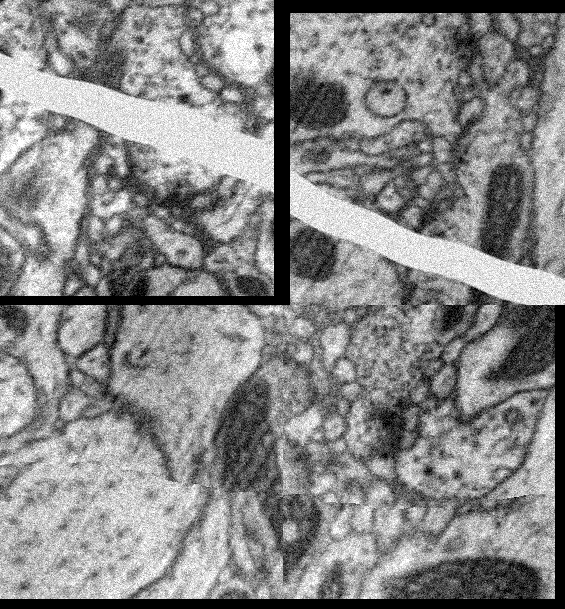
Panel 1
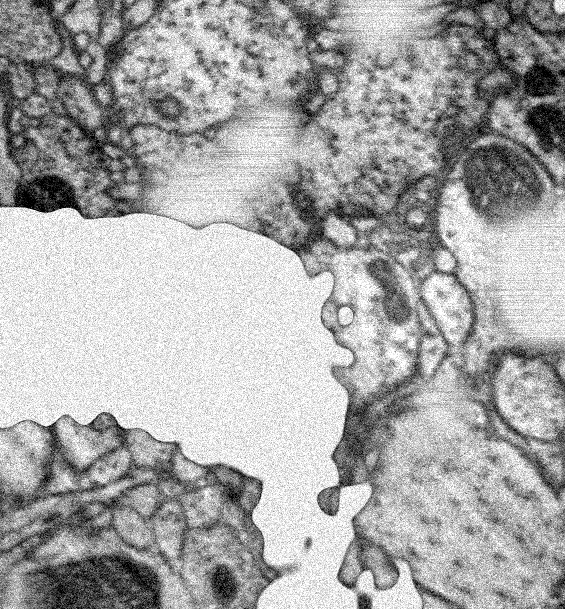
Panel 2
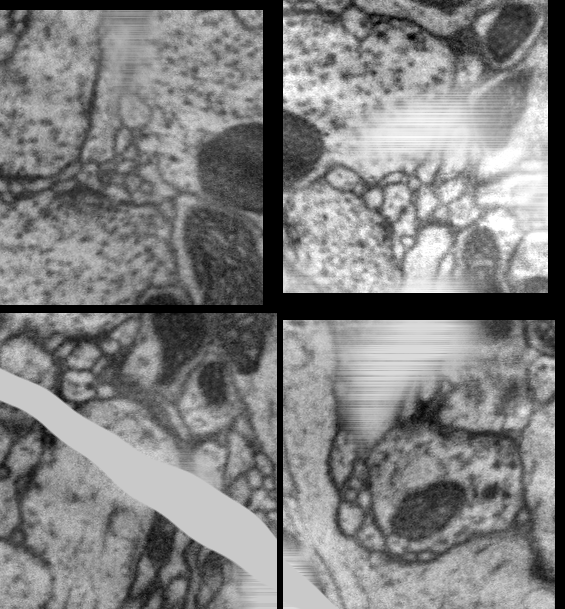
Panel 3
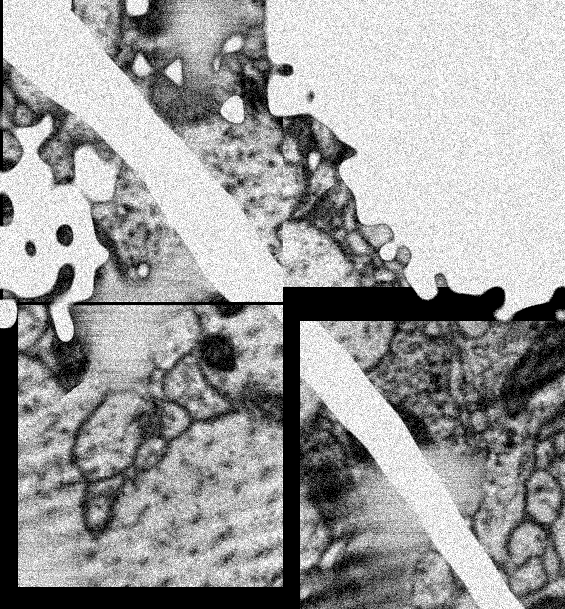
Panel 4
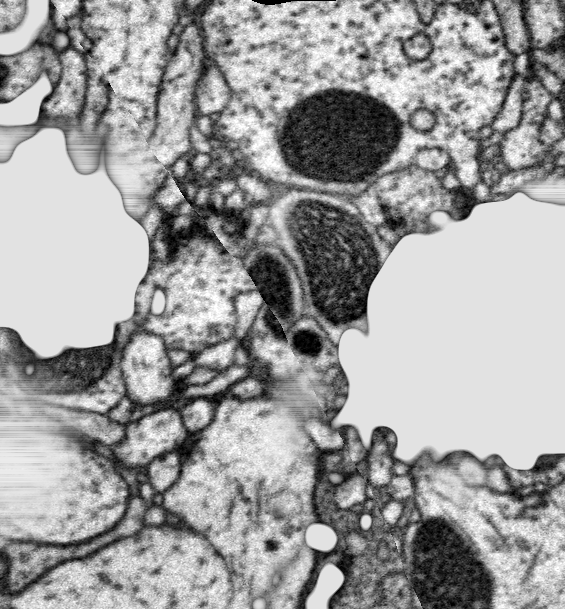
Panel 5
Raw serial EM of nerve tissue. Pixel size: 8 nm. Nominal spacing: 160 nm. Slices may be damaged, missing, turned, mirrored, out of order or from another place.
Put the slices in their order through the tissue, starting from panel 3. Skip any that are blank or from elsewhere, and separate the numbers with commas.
3, 5, 1, 2, 4

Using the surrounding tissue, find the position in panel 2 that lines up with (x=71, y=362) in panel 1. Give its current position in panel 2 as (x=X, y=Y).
(x=469, y=360)

